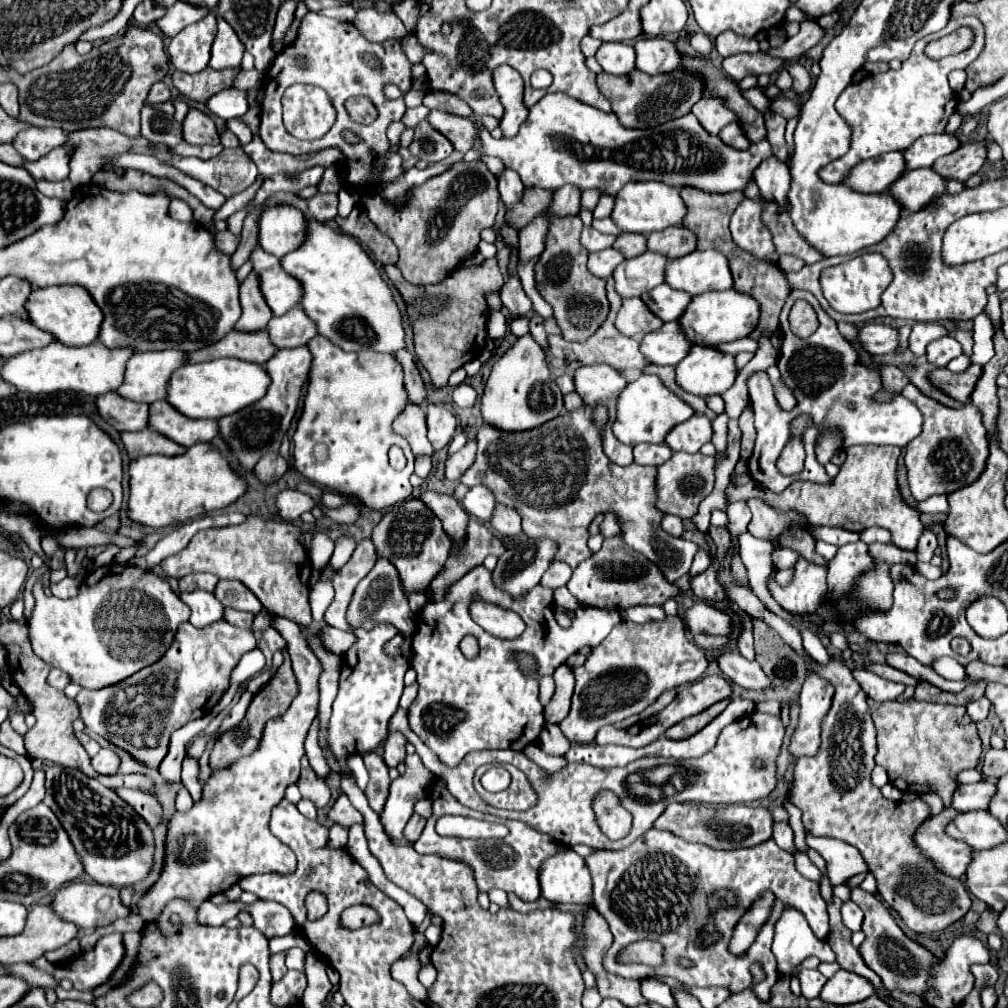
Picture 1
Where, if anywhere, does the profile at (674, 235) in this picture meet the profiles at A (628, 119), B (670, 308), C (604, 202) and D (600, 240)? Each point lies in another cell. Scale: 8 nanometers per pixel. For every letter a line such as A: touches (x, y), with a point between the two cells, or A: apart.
A: apart
B: apart
C: apart
D: apart

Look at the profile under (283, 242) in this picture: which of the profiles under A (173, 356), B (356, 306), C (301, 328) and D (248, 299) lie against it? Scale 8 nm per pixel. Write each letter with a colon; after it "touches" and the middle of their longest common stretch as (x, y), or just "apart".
A: apart
B: touches (300, 242)
C: apart
D: apart

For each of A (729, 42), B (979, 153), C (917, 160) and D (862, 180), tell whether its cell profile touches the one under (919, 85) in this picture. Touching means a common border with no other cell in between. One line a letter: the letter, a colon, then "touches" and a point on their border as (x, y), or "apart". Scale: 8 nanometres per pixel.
A: apart
B: apart
C: touches (921, 136)
D: touches (869, 158)

